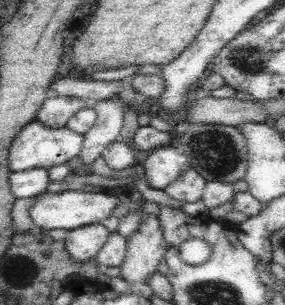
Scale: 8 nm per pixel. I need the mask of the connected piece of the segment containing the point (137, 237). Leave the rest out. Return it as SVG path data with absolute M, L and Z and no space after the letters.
M149 215L149 222L141 226L127 239L126 257L119 266L119 277L131 283L147 283L157 273L159 262L166 252L163 231L159 220Z

